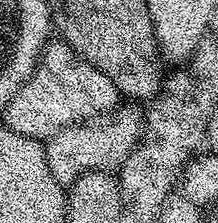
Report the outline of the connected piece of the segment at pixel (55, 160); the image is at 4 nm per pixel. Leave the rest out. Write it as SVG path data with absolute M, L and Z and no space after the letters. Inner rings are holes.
M137 104L118 105L100 124L78 124L63 128L52 138L44 143L45 155L47 156L47 166L51 168L51 176L63 187L70 187L74 180L88 170L107 170L116 171L127 160L127 156L137 146L141 140L141 131L143 129L143 110Z

